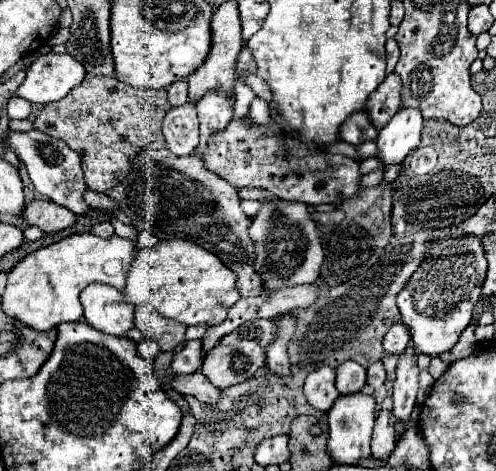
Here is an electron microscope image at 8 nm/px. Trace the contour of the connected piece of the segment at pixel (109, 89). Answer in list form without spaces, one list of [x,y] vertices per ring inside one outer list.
[[[86,74],[82,84],[72,88],[64,100],[46,104],[38,112],[34,124],[40,132],[64,140],[74,152],[80,152],[86,186],[92,192],[104,194],[128,176],[136,152],[166,148],[162,120],[170,108],[164,88],[130,88],[116,78]]]

